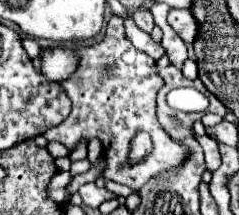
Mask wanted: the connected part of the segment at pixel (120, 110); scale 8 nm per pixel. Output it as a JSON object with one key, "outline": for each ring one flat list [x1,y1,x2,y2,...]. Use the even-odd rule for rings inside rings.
{"outline":[[113,16,107,24,107,36,103,42,91,48,79,48,81,62,77,72,61,82,67,96,73,102,71,114,57,126,47,130,43,136,47,140,63,142,67,148,75,150,79,138,99,138,103,142,105,172,107,180,127,184,129,188,141,190,145,182,157,174,175,170,189,158,189,150,173,140,157,122,157,92,163,86,163,78,155,72,155,60,145,52,137,50,125,36,125,22,119,16],[137,130,145,130,153,138,153,152,141,164,127,166,127,154,131,138]]}

